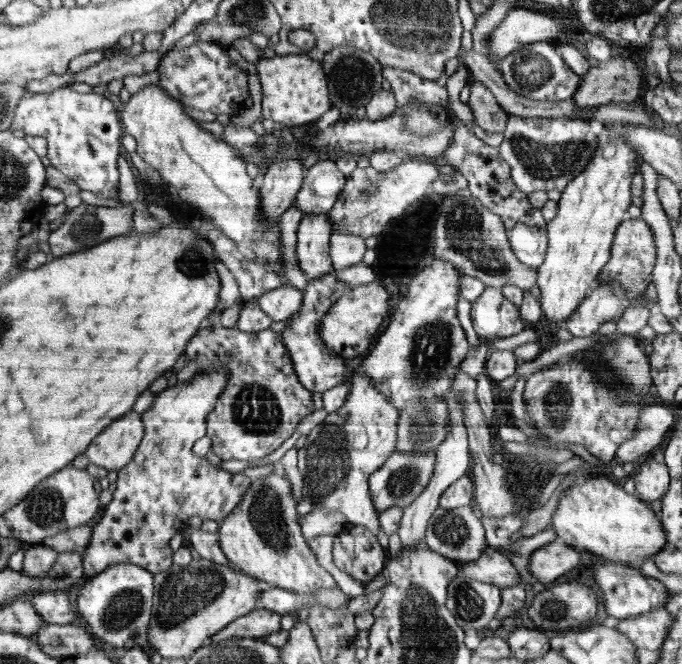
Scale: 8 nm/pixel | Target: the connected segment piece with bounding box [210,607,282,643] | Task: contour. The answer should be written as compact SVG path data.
M256 607L254 611L249 612L247 615L241 616L235 622L228 624L226 628L222 628L220 632L216 632L210 640L216 643L228 638L248 638L254 636L256 639L269 635L281 629L282 616L278 612L270 612L266 608Z

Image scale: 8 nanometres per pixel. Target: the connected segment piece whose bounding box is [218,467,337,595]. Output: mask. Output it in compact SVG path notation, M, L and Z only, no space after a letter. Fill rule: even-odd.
M277 467L270 477L258 478L256 485L251 487L247 496L239 507L225 520L219 523L218 540L226 558L241 572L262 582L268 582L284 591L298 595L316 595L321 589L334 591L337 582L332 573L318 563L316 553L308 545L306 538L301 534L299 525L298 505L292 496L290 482L284 473Z

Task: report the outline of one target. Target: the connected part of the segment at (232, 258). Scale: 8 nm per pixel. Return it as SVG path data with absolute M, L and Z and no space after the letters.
M217 228L210 231L211 237L206 237L218 253L218 258L232 272L240 291L240 301L243 304L271 290L281 287L278 274L268 272L262 266L255 264L252 259L246 259L235 246L234 242L225 240Z

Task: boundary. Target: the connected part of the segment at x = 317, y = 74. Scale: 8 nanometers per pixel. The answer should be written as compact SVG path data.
M274 54L272 58L262 58L253 65L262 86L261 116L287 125L288 128L316 122L322 114L331 110L333 102L330 96L327 72L320 61L306 54Z

